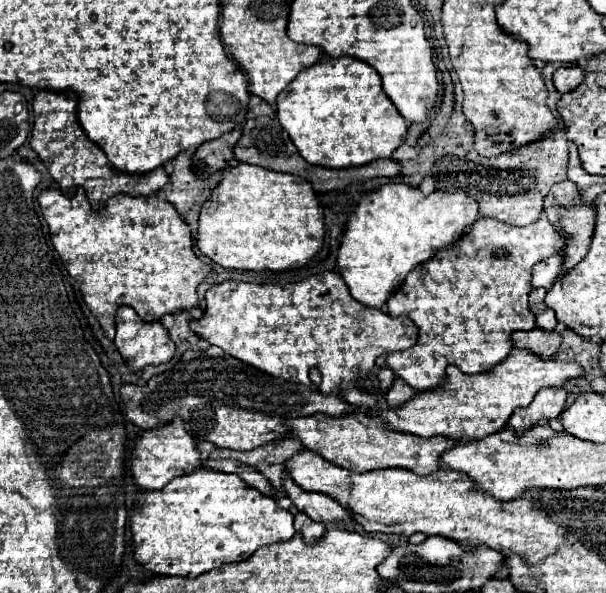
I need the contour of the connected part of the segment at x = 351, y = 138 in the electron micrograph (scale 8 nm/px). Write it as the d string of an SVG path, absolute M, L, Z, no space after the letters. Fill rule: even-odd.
M350 56L329 58L301 70L277 98L277 118L301 156L325 168L351 168L389 158L405 142L409 128L385 96L377 72Z

